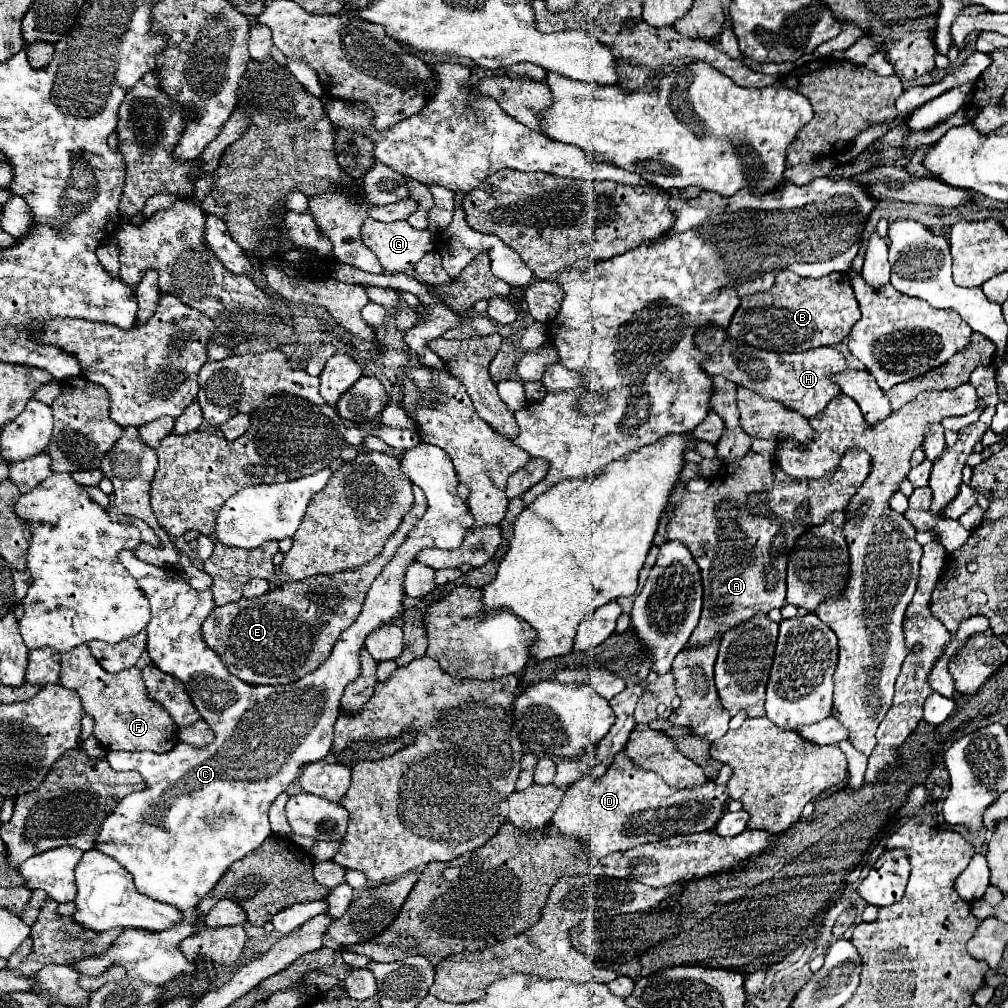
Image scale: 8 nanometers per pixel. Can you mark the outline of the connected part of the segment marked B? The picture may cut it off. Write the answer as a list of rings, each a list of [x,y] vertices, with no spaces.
[[[790,270],[776,276],[768,292],[746,296],[728,328],[730,338],[770,352],[806,352],[818,346],[840,344],[860,320],[860,308],[848,274],[828,274],[826,278],[802,278]]]

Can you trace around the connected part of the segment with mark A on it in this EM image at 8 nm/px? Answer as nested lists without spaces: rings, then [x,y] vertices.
[[[850,448],[842,456],[838,470],[830,478],[820,480],[796,480],[784,474],[772,458],[764,458],[750,450],[740,464],[722,466],[720,472],[714,476],[716,480],[712,480],[712,486],[706,492],[686,492],[668,524],[668,540],[682,542],[690,550],[702,572],[702,616],[686,648],[702,648],[712,640],[720,640],[726,632],[730,632],[730,628],[744,624],[758,612],[768,614],[772,608],[782,608],[786,604],[786,564],[790,548],[794,546],[798,536],[806,532],[806,528],[826,522],[826,518],[838,510],[844,512],[852,496],[866,480],[868,472],[870,456],[856,448]]]

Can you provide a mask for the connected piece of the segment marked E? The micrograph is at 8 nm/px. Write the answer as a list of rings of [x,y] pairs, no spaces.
[[[416,484],[412,486],[412,490],[414,490],[412,510],[404,516],[396,534],[390,536],[390,540],[386,542],[386,548],[370,564],[364,564],[358,570],[346,570],[338,574],[320,574],[300,582],[284,582],[260,598],[240,598],[238,602],[218,606],[210,614],[210,618],[202,626],[204,640],[214,652],[218,652],[218,656],[224,660],[224,664],[234,676],[256,686],[258,684],[290,684],[314,672],[320,664],[328,660],[338,636],[360,616],[360,608],[364,604],[366,592],[370,590],[370,584],[374,582],[374,578],[380,576],[382,568],[394,558],[394,552],[404,544],[406,536],[410,534],[410,528],[414,528],[426,512],[424,492]]]

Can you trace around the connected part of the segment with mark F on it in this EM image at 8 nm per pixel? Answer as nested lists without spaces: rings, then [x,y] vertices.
[[[80,644],[62,654],[60,684],[80,694],[86,714],[94,718],[94,736],[106,750],[150,750],[168,752],[178,744],[178,728],[170,714],[148,698],[142,674],[138,668],[126,668],[118,674],[106,672],[94,660],[88,646]]]

